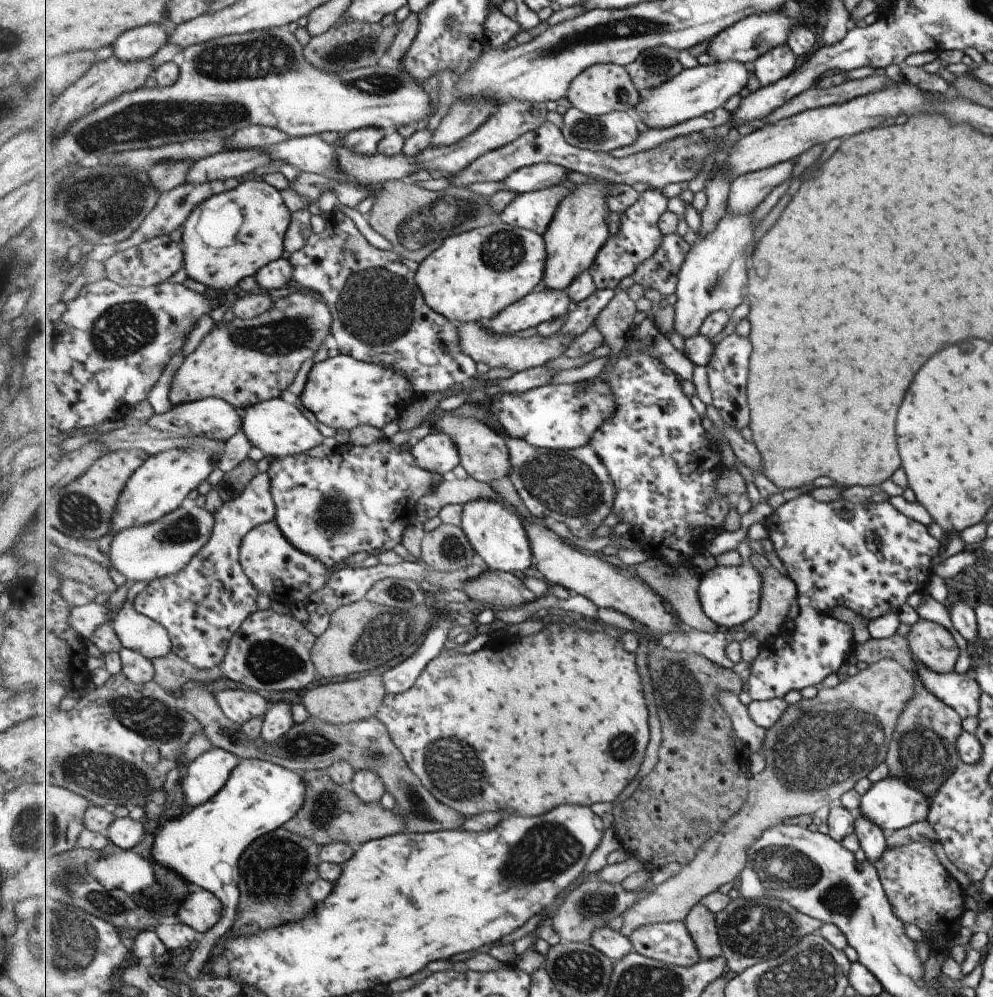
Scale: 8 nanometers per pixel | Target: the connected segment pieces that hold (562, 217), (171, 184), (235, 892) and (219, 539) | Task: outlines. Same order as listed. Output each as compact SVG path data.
M594 181L594 184L576 186L576 190L563 199L544 234L548 258L544 286L550 291L567 290L579 275L593 266L599 250L610 239L611 232L605 224L605 214L611 211L608 202L613 188L607 182Z
M195 159L161 161L150 168L149 174L154 185L163 194L165 191L170 191L175 187L187 183L188 172L195 163Z
M245 759L233 770L231 778L219 794L216 794L211 800L193 807L191 811L169 819L169 822L159 830L159 834L156 834L152 850L152 854L155 856L154 860L179 873L194 888L198 887L215 893L215 896L218 896L225 906L222 919L204 934L197 948L191 953L191 957L183 964L183 969L191 978L197 979L199 977L200 970L210 960L209 956L211 956L214 947L222 940L223 936L231 932L235 924L242 894L240 888L242 856L257 839L277 831L302 809L306 801L306 788L306 780L302 779L300 773L269 761Z
M268 471L259 473L251 484L239 495L239 498L230 500L214 513L214 526L209 542L194 556L193 560L178 573L155 579L143 589L134 600L137 612L161 623L168 631L172 640L172 652L183 660L189 661L197 668L215 668L220 666L229 648L233 635L242 627L243 622L254 612L257 612L257 596L260 592L252 583L250 576L240 561L240 551L243 539L255 527L275 521L278 508L273 496L270 474Z

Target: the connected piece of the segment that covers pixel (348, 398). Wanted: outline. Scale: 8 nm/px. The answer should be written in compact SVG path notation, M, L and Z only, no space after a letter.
M335 354L313 365L311 378L299 398L321 423L349 431L359 424L385 428L385 424L398 420L401 412L418 396L403 373L357 360L351 355Z

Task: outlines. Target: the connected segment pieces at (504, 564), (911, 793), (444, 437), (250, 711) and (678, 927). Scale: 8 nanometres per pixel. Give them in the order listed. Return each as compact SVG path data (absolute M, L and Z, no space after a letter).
M480 499L463 506L461 527L470 537L471 544L487 568L507 572L532 572L535 565L530 537L519 516L501 500Z
M887 776L870 786L870 789L862 794L859 806L853 814L863 815L874 822L882 832L887 835L895 829L905 828L913 823L926 820L929 799L915 787L908 785L899 777Z
M432 431L425 438L421 439L412 447L412 453L416 461L424 468L440 475L450 475L453 468L462 464L461 455L457 443L447 433Z
M225 689L215 694L223 712L239 724L246 723L255 717L263 717L273 701L267 701L253 690Z
M686 921L655 923L630 936L635 951L672 965L690 967L702 958Z

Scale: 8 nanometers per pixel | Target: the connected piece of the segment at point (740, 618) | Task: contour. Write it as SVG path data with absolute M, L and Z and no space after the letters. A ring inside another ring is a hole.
M748 563L740 567L715 567L702 574L702 581L698 588L704 613L713 619L720 630L744 626L750 618L759 612L763 583L762 573Z

